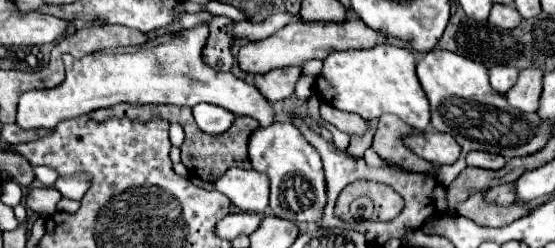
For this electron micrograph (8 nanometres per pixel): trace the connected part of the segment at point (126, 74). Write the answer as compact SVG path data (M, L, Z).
M198 26L192 30L184 30L180 34L164 34L158 38L152 38L144 46L134 48L108 48L98 50L94 54L84 56L82 60L76 60L70 54L64 54L66 60L66 80L50 90L30 90L20 96L18 104L18 126L28 128L54 128L58 122L66 118L76 118L82 114L90 114L100 108L112 108L120 102L128 104L174 104L174 106L196 106L200 102L216 104L226 110L230 110L236 116L250 116L260 122L260 126L270 126L274 122L274 110L270 102L256 90L256 86L250 86L246 80L236 78L230 72L216 72L202 60L202 48L208 38L208 28Z

